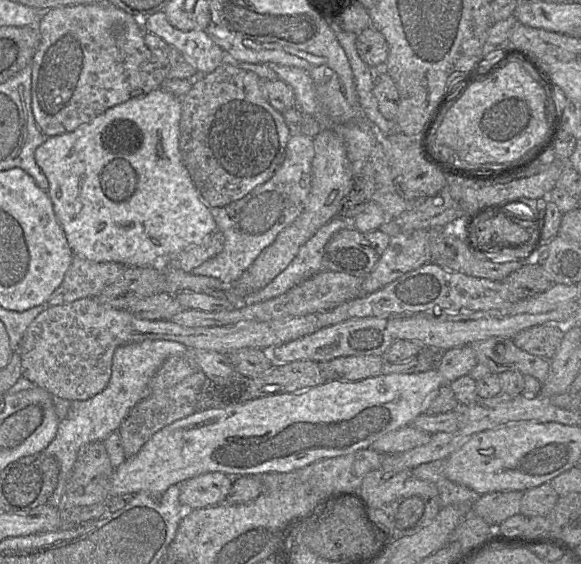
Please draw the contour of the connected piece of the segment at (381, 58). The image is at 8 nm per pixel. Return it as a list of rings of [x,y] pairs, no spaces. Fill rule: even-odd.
[[[372,25],[356,38],[356,49],[360,58],[373,69],[382,69],[388,57],[387,42]]]

